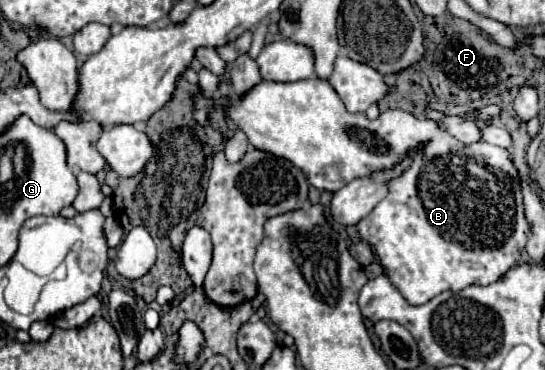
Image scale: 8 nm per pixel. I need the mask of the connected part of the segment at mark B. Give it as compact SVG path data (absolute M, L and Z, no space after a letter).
M321 78L297 82L261 80L257 86L237 98L213 98L203 90L193 94L193 118L201 126L209 122L209 116L215 108L225 106L229 118L247 134L253 148L293 162L299 170L305 172L307 180L315 188L329 192L343 188L353 178L397 164L401 156L407 154L413 146L427 142L427 148L415 156L411 168L389 184L389 194L373 208L369 216L361 220L361 226L357 226L361 240L371 244L373 252L385 268L385 274L409 304L425 304L445 290L457 292L471 284L493 284L519 262L519 256L527 244L529 224L523 214L521 178L507 148L499 148L487 142L465 146L447 134L437 122L415 118L403 110L385 110L377 120L369 120L365 114L351 114L345 110L329 80Z

